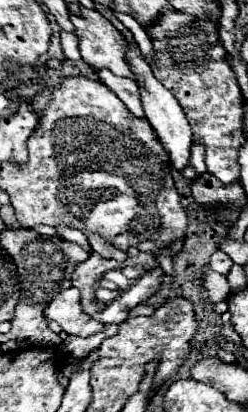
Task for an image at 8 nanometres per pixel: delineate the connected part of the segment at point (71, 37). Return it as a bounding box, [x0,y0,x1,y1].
[60,31,80,59]

